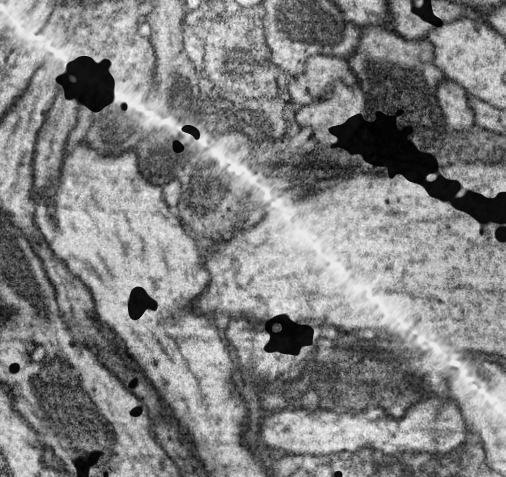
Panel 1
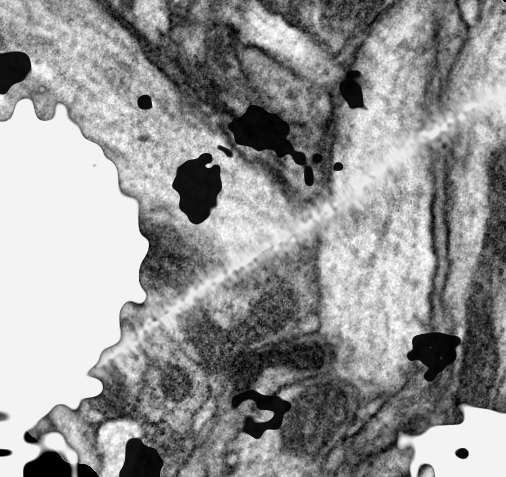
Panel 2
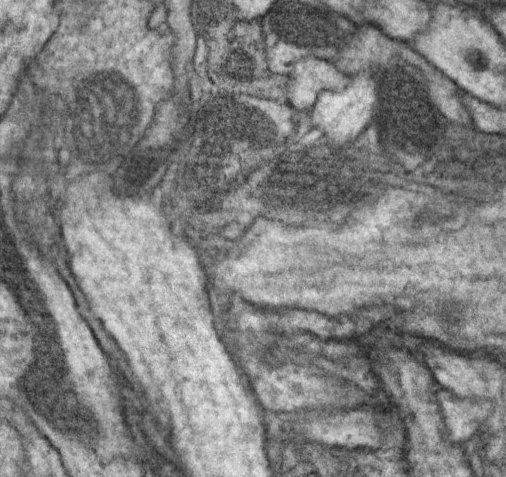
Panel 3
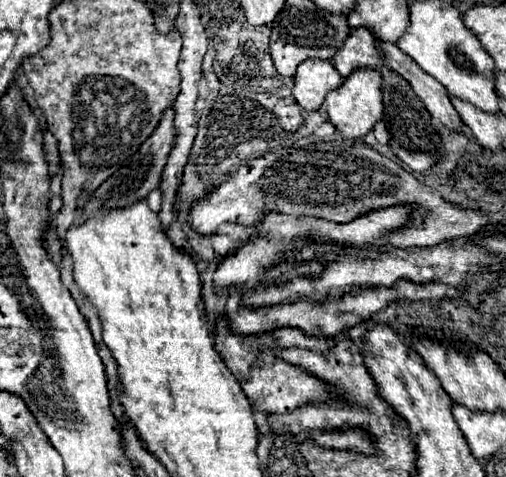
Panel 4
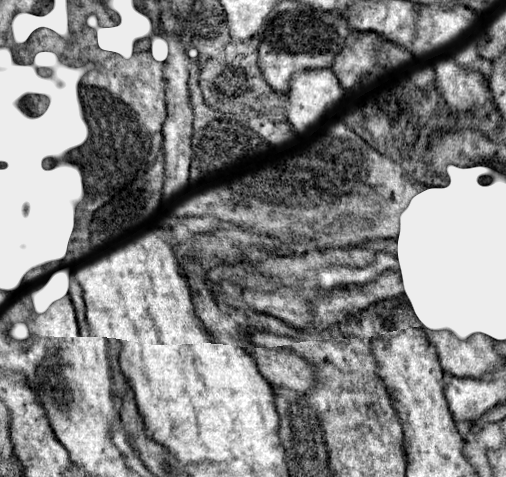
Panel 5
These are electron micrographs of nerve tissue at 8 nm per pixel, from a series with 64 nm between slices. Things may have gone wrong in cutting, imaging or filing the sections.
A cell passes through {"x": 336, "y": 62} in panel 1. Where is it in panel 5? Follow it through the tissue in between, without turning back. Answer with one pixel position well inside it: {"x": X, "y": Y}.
{"x": 310, "y": 93}

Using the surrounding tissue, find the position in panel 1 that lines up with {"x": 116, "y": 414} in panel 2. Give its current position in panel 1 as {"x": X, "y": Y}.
{"x": 268, "y": 3}

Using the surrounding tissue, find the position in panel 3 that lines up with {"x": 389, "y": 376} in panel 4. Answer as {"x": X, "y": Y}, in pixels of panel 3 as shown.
{"x": 389, "y": 373}

